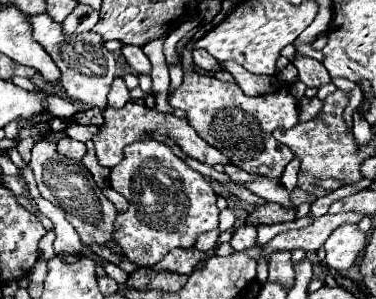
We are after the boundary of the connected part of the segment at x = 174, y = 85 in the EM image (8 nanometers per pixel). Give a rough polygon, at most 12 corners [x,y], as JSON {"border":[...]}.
{"border":[[181,63],[169,67],[169,94],[183,82]]}

